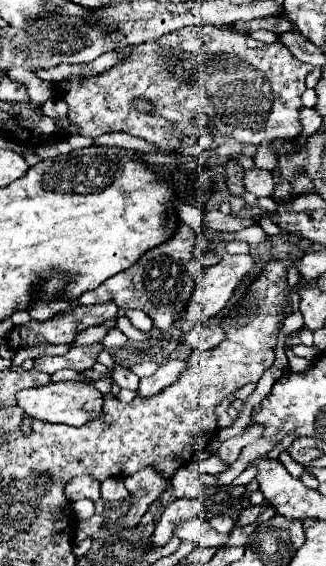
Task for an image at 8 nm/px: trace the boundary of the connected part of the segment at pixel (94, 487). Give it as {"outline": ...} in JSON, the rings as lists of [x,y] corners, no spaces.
{"outline":[[[76,476],[66,484],[66,498],[76,502],[80,498],[88,498],[96,502],[100,498],[100,482],[92,476]]]}

